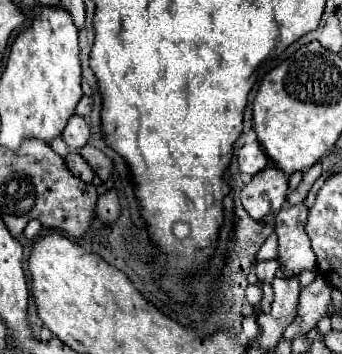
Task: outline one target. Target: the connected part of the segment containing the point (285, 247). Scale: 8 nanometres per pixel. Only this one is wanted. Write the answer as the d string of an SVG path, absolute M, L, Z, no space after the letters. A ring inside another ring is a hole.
M304 204L290 206L286 212L276 214L276 234L278 234L278 242L280 242L278 244L278 264L284 268L284 274L288 278L298 276L304 270L316 272L316 256L312 252L310 238L308 238L306 230L304 230L306 218L308 218L308 208Z

